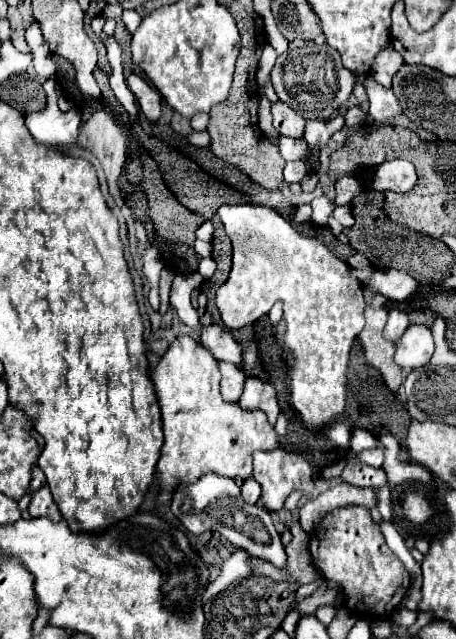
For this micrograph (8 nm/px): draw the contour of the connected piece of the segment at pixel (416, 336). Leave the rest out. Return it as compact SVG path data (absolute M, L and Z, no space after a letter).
M413 324L397 342L395 362L401 368L419 368L429 362L433 350L435 350L435 344L433 344L431 330L427 326Z

